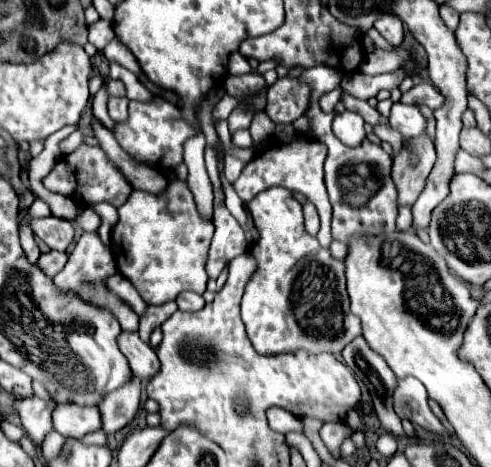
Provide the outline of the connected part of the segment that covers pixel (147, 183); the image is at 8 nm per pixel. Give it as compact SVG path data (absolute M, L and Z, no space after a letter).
M93 120L93 130L95 130L95 138L99 140L107 158L127 176L127 180L131 182L133 188L145 190L151 194L161 194L167 188L167 180L159 170L155 170L147 164L141 164L137 160L131 160L131 156L127 152L123 152L123 148L119 148L113 132L109 132L97 120Z

